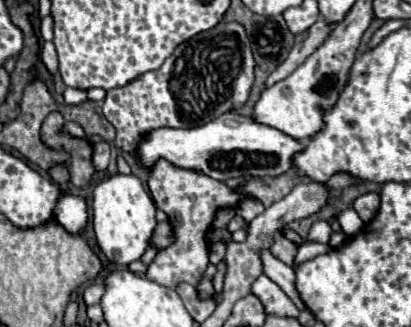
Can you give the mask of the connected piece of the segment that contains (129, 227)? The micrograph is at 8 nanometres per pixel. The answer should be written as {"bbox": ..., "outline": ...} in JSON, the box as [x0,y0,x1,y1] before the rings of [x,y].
{"bbox":[93,174,157,264],"outline":[[[131,174],[131,176],[111,176],[103,180],[95,190],[93,190],[93,228],[97,234],[99,248],[103,254],[115,262],[115,264],[131,264],[135,260],[141,260],[145,250],[151,244],[157,218],[155,218],[155,204],[151,196],[143,190],[141,182]]]}

